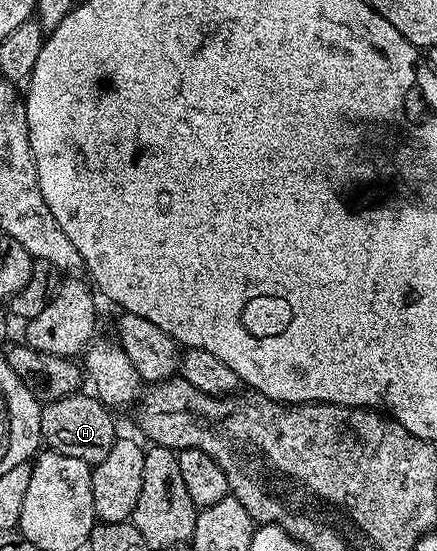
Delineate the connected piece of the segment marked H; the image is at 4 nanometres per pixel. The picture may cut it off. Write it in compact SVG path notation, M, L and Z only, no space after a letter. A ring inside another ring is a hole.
M85 391L73 392L59 400L49 401L42 410L42 439L51 452L68 454L68 458L80 458L91 466L104 462L108 450L112 450L116 433L111 409L97 395L85 396Z

